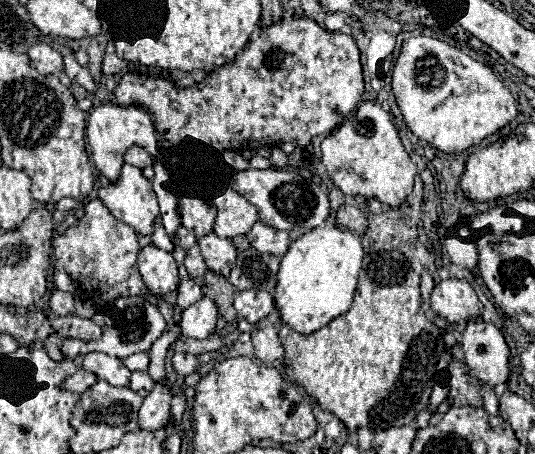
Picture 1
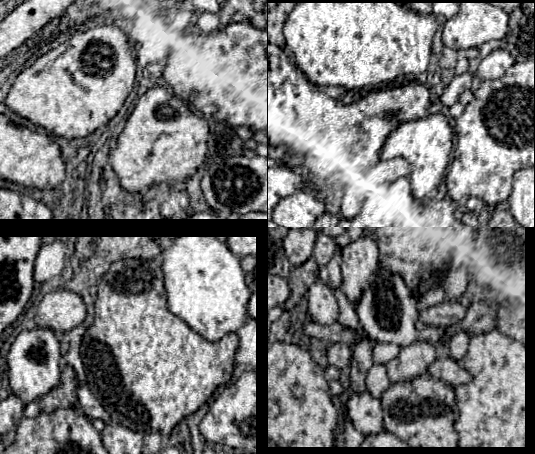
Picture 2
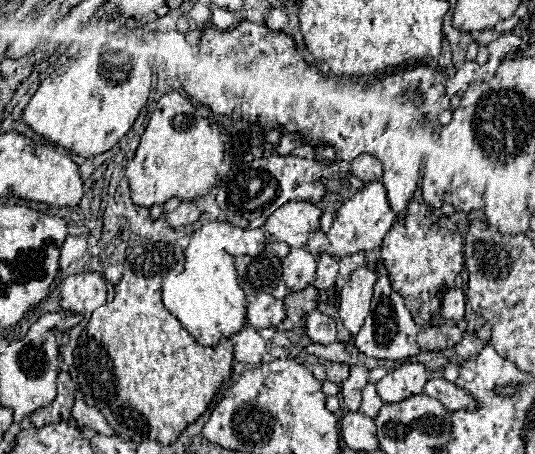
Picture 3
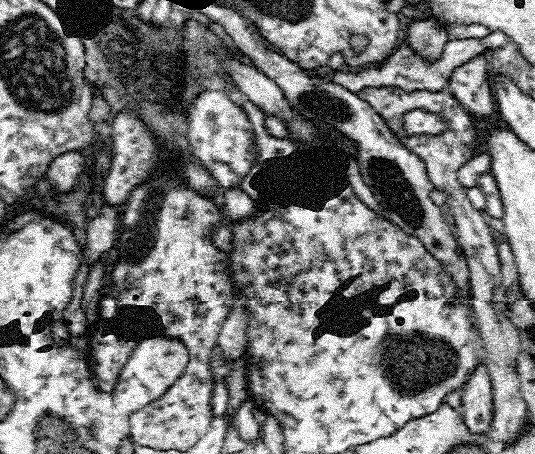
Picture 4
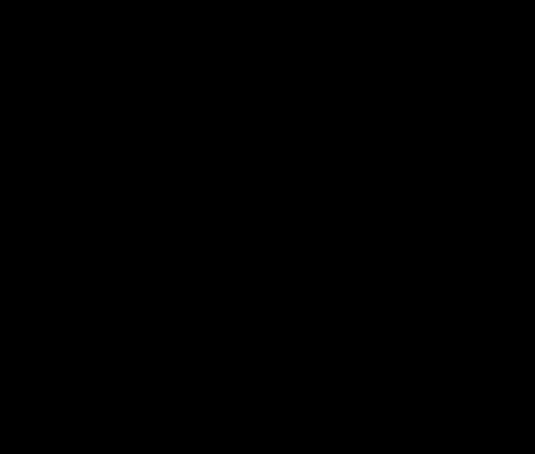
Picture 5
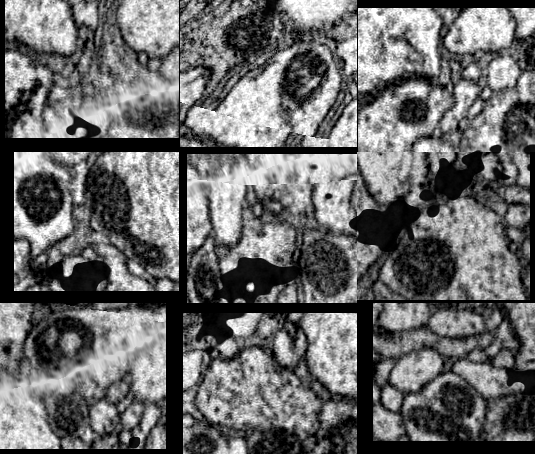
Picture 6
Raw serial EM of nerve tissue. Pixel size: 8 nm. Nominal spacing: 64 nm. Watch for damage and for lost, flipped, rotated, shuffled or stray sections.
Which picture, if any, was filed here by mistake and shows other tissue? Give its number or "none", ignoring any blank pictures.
4

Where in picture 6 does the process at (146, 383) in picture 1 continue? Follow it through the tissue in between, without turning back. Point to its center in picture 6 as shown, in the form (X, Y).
(391, 396)

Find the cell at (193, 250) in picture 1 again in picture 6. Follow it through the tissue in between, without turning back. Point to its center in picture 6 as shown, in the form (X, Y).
(130, 416)

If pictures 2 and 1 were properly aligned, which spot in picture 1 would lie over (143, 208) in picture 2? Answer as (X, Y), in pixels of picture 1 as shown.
(385, 225)

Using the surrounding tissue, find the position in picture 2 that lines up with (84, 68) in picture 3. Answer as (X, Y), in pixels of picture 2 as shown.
(65, 64)

